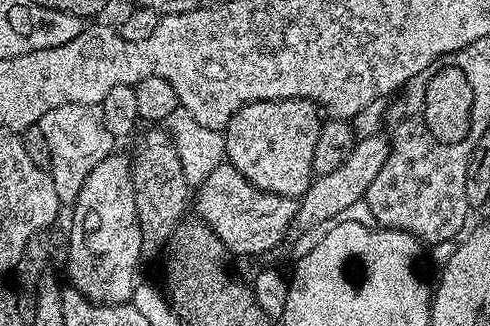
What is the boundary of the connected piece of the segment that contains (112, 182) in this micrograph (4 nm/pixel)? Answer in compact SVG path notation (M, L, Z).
M112 154L97 162L89 178L85 178L85 186L81 186L70 212L71 233L67 236L70 287L94 304L128 303L135 292L135 271L141 264L142 240L130 159L126 155Z

